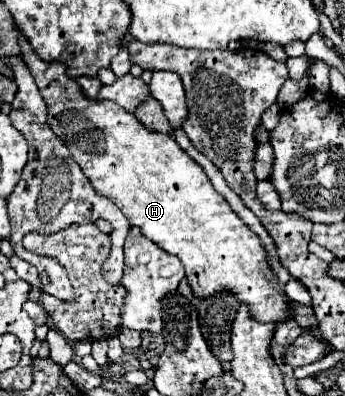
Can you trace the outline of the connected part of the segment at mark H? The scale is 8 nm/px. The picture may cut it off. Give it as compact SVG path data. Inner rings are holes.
M19 29L17 37L23 61L47 103L47 123L53 133L65 143L97 193L113 199L129 223L139 227L147 239L181 259L195 297L233 291L241 303L249 305L257 321L289 319L289 301L265 259L261 239L213 189L201 165L171 135L149 131L121 105L87 97L79 83L67 75L63 63L43 61Z

